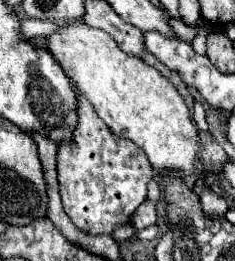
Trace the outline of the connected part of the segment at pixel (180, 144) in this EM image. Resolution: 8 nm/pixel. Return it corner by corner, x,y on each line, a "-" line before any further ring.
86,23
62,25
60,31
46,35
44,41
44,49
60,63
114,135
126,137
142,147
152,167
194,175
200,157
198,127
190,119
184,99
166,77
140,57
126,55
106,31
92,29

